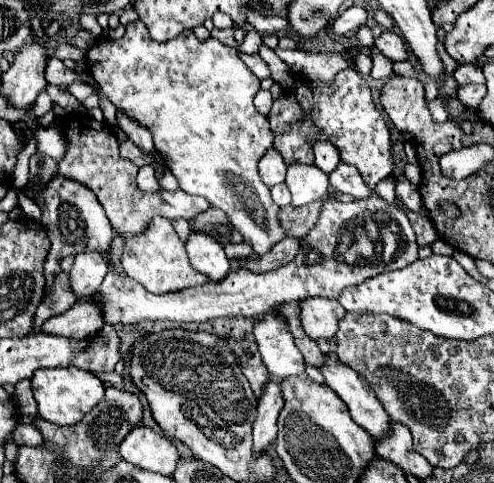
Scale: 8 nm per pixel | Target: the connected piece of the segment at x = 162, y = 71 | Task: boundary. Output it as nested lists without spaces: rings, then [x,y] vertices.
[[[135,20],[125,28],[125,36],[117,42],[99,40],[89,48],[87,68],[95,82],[99,82],[115,106],[123,108],[127,116],[149,128],[155,148],[167,158],[165,164],[177,178],[179,188],[187,194],[207,198],[213,208],[221,208],[233,228],[243,234],[243,240],[259,256],[267,254],[287,234],[279,220],[281,208],[273,202],[269,188],[257,172],[259,158],[273,146],[269,120],[253,106],[253,96],[259,90],[259,78],[241,62],[235,48],[227,48],[215,38],[199,42],[193,30],[183,30],[183,34],[167,42],[155,42],[141,20]]]

